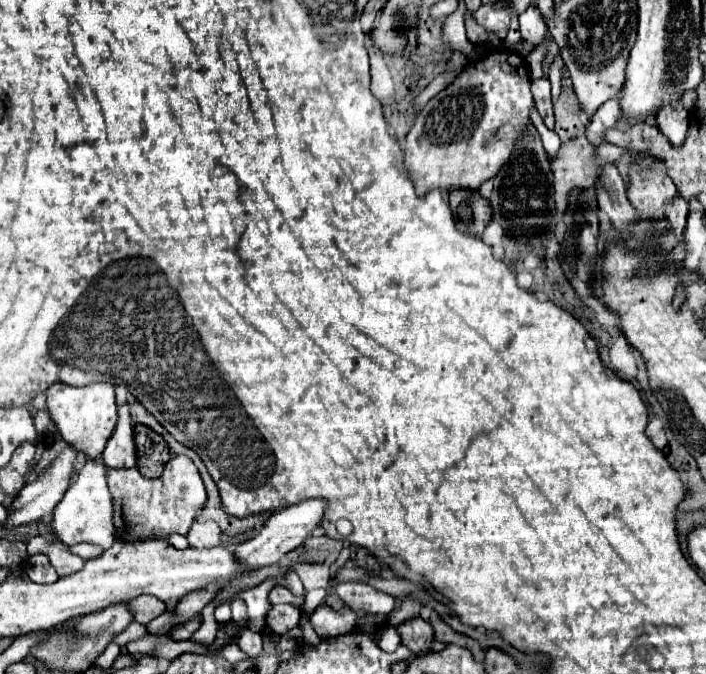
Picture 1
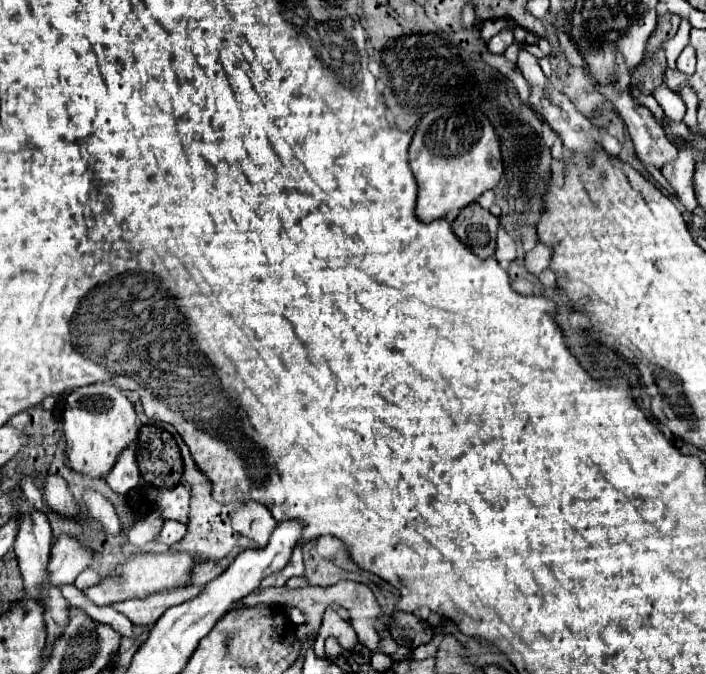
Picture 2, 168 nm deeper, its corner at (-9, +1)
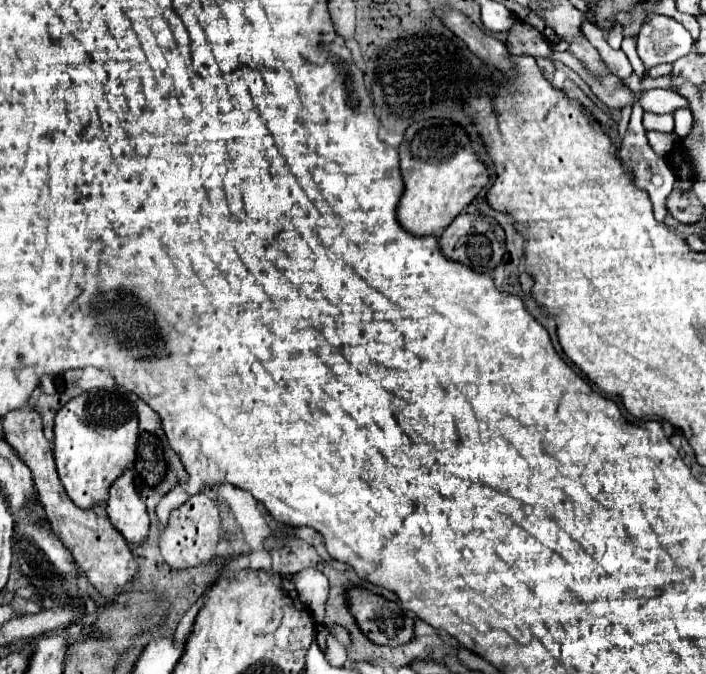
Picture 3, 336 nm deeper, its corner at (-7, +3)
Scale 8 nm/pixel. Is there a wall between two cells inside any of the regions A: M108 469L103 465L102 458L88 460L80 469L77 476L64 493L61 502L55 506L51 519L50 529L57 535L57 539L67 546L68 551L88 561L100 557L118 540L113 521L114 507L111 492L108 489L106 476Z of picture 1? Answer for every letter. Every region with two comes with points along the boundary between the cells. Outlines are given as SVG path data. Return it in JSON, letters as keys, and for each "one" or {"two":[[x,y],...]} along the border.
{"A":{"two":[[67,547],[78,542],[85,542],[100,545],[104,549]]}}

